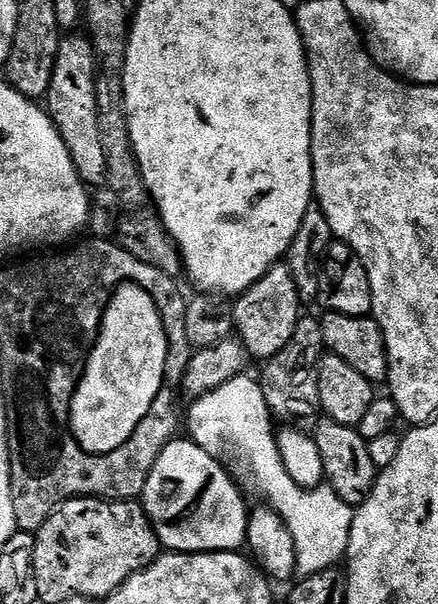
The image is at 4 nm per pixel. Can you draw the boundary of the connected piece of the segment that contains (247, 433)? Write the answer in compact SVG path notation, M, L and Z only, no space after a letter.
M242 373L234 380L222 384L222 388L214 388L206 396L195 399L189 405L192 407L189 408L188 414L186 410L186 434L188 430L187 437L208 454L219 455L220 445L224 445L226 449L232 450L234 457L240 458L241 464L252 473L257 492L268 501L265 503L276 511L276 515L286 524L286 528L290 528L290 536L294 536L297 575L300 578L309 578L323 570L333 569L339 563L336 561L339 558L341 561L347 555L354 510L327 484L318 485L312 490L304 490L298 484L294 484L294 480L290 480L282 464L282 456L278 452L276 434L274 429L272 430L274 425L272 411L266 404L259 381L255 377L248 377L247 373Z

